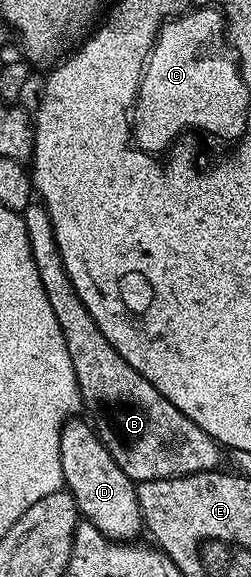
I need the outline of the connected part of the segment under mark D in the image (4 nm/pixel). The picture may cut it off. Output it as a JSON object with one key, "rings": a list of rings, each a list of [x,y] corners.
{"rings":[[[69,418],[60,433],[64,486],[76,502],[79,517],[94,524],[98,532],[118,542],[139,539],[136,537],[142,534],[142,519],[136,483],[130,476],[126,476],[126,472],[122,472],[122,468],[118,468],[118,464],[114,464],[114,456],[106,452],[95,429],[81,418]]]}

